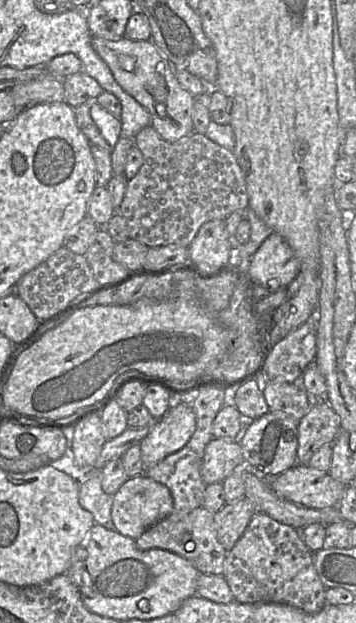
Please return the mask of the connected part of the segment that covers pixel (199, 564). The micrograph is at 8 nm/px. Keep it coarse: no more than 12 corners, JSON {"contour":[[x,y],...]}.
{"contour":[[172,512],[136,539],[223,575],[227,551],[214,513]]}

